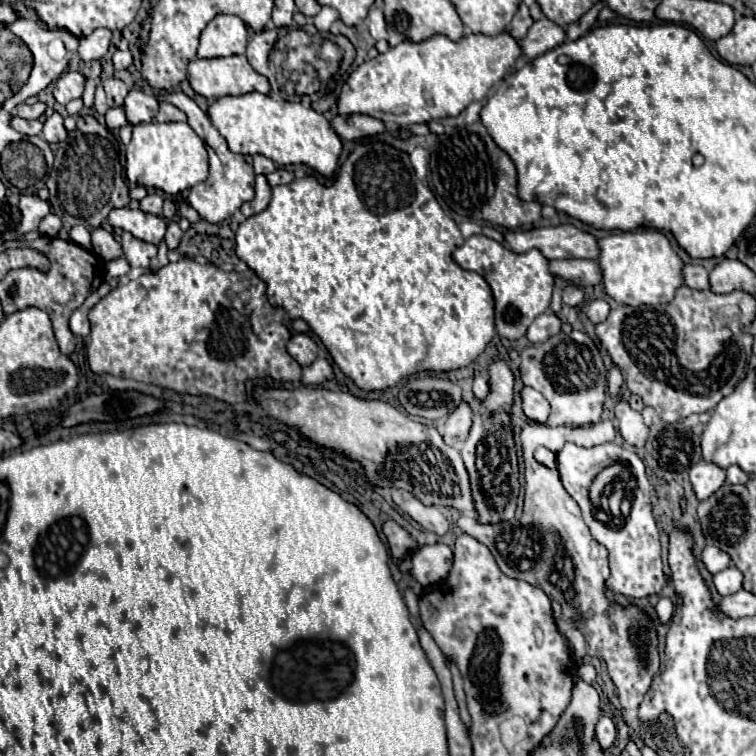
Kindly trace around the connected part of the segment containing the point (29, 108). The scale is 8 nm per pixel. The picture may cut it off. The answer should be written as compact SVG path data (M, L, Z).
M21 103L19 107L17 107L17 117L21 117L21 119L41 119L43 117L43 113L45 113L45 103L33 103L33 105L27 105L27 103Z

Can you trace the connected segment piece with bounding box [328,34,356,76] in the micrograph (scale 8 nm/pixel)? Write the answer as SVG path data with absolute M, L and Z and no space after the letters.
M328 34L328 38L343 51L343 57L338 74L340 76L346 76L356 56L356 49L345 36Z

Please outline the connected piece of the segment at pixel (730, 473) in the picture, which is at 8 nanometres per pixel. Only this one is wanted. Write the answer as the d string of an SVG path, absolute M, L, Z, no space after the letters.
M731 465L727 469L727 483L747 483L749 475L739 467L739 465Z

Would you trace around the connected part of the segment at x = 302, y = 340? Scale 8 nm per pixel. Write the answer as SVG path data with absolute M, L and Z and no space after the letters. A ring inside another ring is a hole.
M297 333L287 341L287 353L299 365L309 365L317 359L317 343L307 333Z

